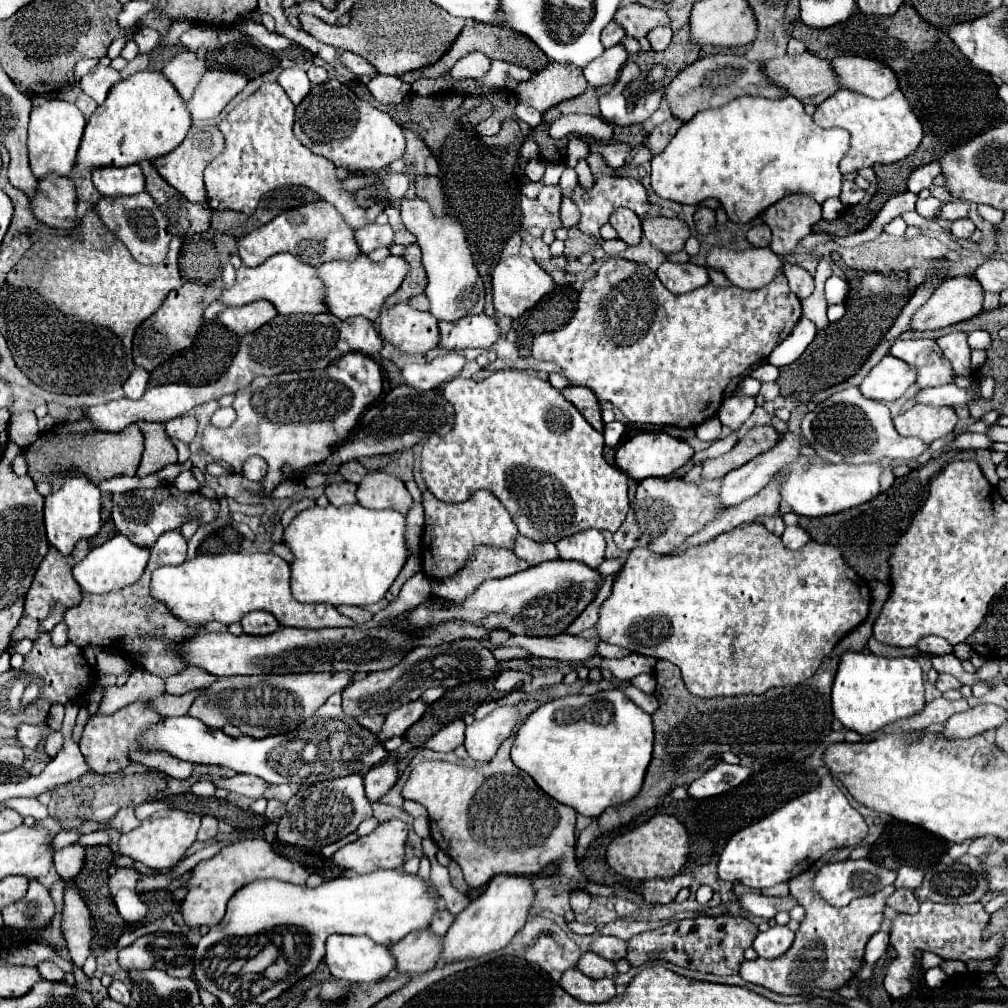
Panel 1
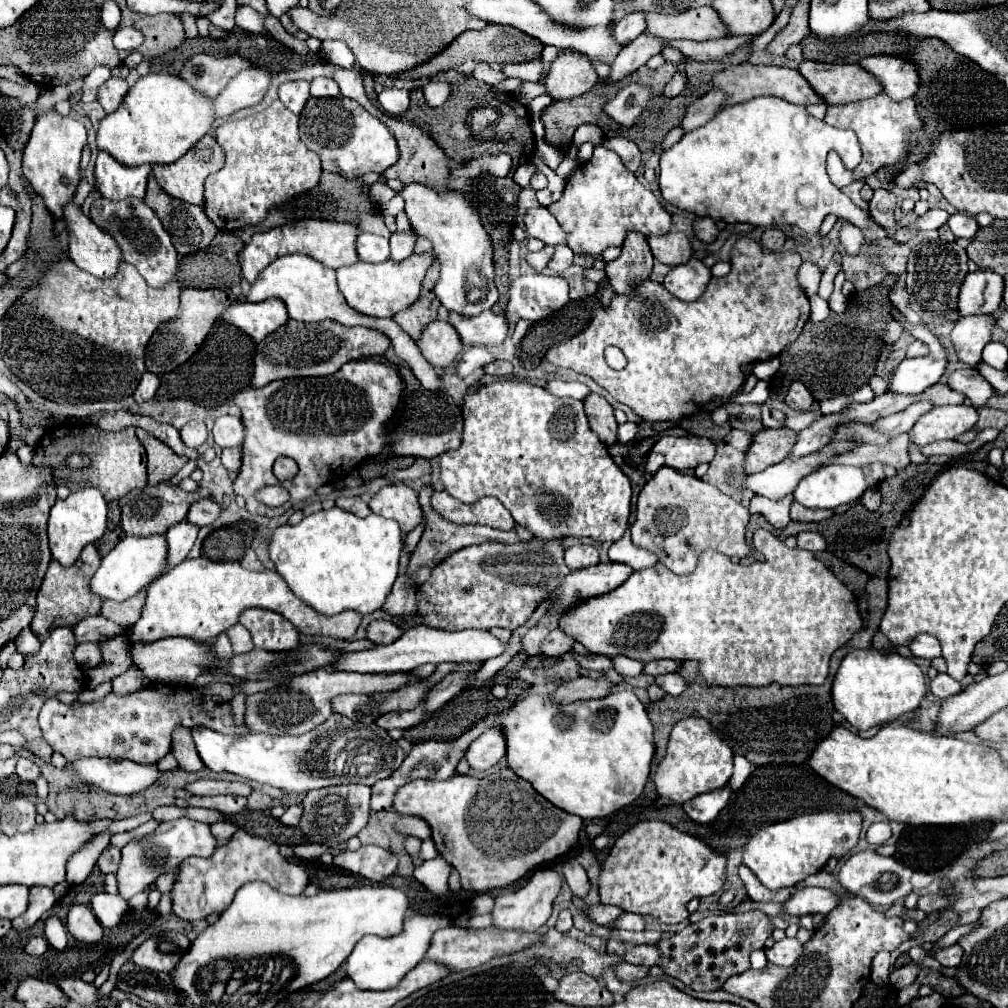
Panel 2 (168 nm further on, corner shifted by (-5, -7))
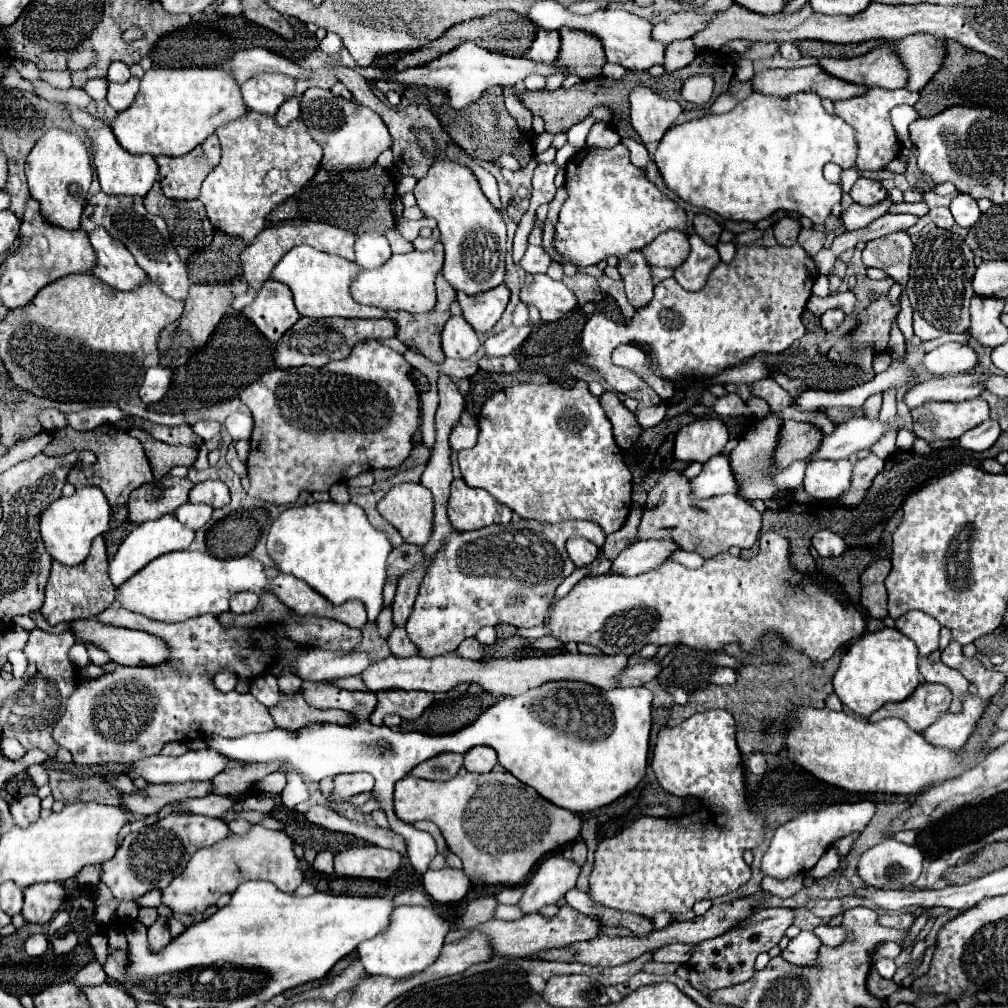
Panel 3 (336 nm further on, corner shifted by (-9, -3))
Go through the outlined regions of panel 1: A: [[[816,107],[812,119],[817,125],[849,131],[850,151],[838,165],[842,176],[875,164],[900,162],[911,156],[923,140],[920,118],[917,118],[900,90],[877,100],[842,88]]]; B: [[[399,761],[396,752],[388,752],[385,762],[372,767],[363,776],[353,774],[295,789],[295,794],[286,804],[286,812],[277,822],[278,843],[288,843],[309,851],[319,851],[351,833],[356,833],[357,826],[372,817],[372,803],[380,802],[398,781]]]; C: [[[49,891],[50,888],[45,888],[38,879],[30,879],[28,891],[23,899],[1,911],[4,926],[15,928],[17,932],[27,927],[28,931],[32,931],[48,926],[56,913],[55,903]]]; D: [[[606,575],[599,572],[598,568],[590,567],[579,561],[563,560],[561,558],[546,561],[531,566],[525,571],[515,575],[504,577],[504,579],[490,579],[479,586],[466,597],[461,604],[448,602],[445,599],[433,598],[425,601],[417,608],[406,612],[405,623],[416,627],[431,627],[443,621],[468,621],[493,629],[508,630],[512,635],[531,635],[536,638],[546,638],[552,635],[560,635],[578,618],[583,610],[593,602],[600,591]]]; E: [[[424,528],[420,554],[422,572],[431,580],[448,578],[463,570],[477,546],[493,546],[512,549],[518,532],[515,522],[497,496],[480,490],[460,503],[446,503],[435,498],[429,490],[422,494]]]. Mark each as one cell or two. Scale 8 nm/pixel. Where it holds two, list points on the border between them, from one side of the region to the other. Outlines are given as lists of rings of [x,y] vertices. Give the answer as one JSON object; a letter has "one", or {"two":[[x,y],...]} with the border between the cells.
{"A":"one","B":{"two":[[362,776],[365,796],[371,803]]},"C":"one","D":"one","E":"one"}

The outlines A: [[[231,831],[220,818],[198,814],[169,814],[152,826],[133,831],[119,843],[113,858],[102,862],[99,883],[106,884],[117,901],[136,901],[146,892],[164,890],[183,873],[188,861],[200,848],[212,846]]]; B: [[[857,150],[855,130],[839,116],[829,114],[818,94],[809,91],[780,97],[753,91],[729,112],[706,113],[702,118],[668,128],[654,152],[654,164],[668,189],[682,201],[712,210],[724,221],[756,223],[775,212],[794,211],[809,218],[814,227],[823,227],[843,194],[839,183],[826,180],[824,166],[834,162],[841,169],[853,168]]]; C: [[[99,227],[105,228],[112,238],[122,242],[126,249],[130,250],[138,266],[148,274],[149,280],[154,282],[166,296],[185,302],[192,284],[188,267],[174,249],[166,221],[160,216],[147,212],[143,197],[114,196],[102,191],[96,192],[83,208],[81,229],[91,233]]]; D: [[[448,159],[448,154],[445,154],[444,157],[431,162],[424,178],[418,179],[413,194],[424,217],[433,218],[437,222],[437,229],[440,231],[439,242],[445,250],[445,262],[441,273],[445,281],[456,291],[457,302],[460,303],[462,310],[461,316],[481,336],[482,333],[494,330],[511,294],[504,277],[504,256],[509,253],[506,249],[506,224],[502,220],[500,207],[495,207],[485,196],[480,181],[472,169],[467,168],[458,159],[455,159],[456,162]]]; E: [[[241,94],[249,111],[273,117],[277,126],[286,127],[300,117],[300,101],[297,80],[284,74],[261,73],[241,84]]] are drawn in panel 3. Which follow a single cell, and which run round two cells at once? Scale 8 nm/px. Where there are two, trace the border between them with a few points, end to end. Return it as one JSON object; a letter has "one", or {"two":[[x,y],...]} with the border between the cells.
{"A":"one","B":"one","C":"one","D":{"two":[[504,283],[502,282],[478,293],[468,294],[461,290],[456,291]]},"E":{"two":[[297,96],[290,97],[273,116]]}}

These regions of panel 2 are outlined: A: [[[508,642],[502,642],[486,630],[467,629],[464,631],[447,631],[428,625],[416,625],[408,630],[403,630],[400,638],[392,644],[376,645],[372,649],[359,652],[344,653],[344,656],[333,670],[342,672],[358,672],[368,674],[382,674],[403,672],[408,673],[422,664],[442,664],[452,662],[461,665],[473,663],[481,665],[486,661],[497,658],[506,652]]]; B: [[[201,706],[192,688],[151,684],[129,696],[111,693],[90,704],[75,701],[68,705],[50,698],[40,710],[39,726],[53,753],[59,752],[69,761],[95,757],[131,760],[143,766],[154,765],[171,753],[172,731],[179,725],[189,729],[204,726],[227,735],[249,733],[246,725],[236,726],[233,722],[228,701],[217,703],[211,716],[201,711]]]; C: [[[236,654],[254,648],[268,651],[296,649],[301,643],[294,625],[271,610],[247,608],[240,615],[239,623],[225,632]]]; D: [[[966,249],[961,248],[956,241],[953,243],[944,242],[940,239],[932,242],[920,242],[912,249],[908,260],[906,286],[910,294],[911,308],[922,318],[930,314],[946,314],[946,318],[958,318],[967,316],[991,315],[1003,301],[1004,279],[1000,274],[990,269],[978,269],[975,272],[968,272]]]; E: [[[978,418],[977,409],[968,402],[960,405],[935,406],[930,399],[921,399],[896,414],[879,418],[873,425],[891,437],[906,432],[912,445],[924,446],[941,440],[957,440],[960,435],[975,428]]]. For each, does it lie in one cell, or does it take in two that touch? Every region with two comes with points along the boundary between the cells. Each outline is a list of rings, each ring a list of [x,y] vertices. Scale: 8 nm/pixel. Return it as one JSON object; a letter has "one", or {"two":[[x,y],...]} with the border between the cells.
{"A":"one","B":"one","C":{"two":[[238,623],[250,635],[252,644],[255,647]]},"D":{"two":[[969,272],[963,278],[956,298],[956,313],[958,315]]},"E":{"two":[[935,407],[924,413],[911,426],[908,432]]}}

